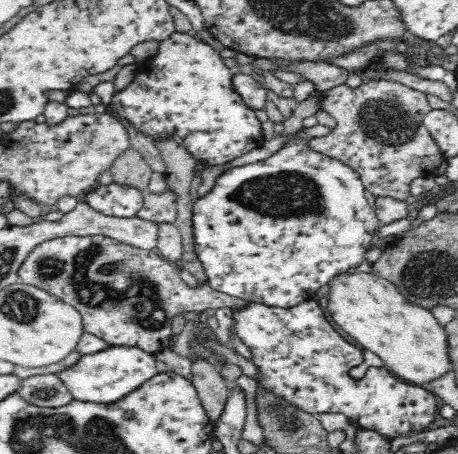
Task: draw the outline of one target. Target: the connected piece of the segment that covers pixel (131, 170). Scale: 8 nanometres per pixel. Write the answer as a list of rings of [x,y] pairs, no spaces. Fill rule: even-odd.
[[[134,147],[123,151],[110,167],[114,181],[122,184],[136,185],[136,188],[145,189],[149,186],[154,173],[151,164],[143,156],[143,152]]]

